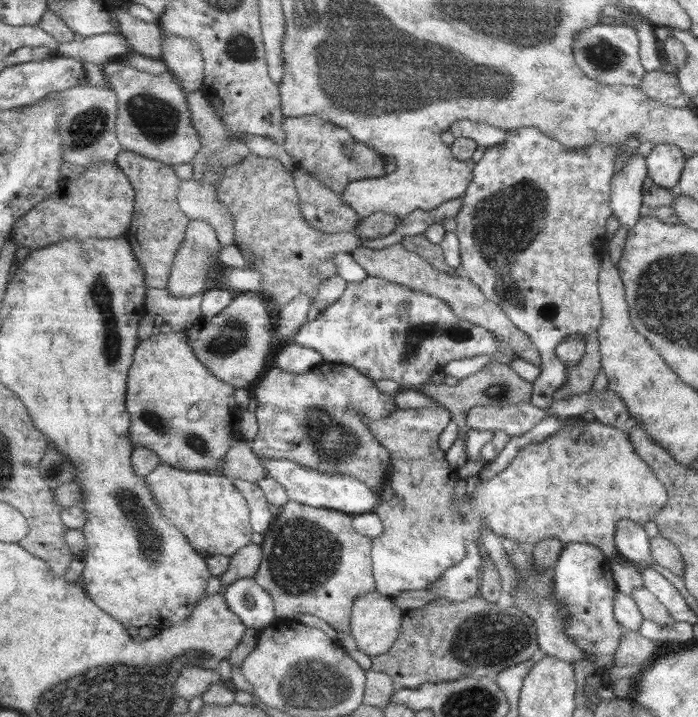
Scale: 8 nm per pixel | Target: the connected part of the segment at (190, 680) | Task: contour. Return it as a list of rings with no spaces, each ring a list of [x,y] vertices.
[[[184,666],[174,682],[175,694],[191,700],[194,696],[202,696],[212,684],[223,683],[217,670],[208,670],[199,666]]]

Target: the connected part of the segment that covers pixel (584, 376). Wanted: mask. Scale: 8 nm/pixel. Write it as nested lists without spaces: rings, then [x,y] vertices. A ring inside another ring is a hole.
[[[596,333],[588,336],[582,359],[574,363],[574,365],[568,365],[568,367],[565,368],[566,381],[564,381],[564,385],[553,394],[556,401],[568,399],[576,394],[586,392],[593,386],[593,382],[601,367],[598,342],[598,335]]]

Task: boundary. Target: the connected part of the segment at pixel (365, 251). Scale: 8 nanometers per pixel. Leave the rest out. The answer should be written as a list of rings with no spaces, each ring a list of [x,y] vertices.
[[[400,243],[379,249],[360,246],[355,248],[351,252],[351,255],[368,275],[384,278],[388,282],[395,282],[400,286],[406,286],[408,290],[430,294],[430,296],[446,302],[446,304],[450,306],[450,310],[453,310],[458,318],[490,330],[498,339],[508,343],[522,360],[526,360],[526,362],[530,362],[530,364],[534,364],[534,366],[541,366],[540,353],[534,341],[532,341],[523,330],[514,326],[514,323],[510,322],[510,319],[506,316],[502,307],[488,300],[488,298],[482,294],[480,288],[467,276],[438,270],[432,263],[428,262],[428,259],[416,254],[416,252],[408,251],[408,249]]]

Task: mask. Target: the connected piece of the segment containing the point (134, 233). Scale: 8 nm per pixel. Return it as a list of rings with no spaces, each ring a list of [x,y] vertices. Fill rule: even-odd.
[[[120,151],[115,164],[126,174],[126,178],[130,179],[132,188],[136,191],[132,222],[124,236],[134,251],[134,257],[141,262],[142,269],[146,271],[146,285],[152,288],[166,288],[176,251],[190,222],[177,201],[178,190],[183,180],[178,178],[172,167],[132,151]]]

